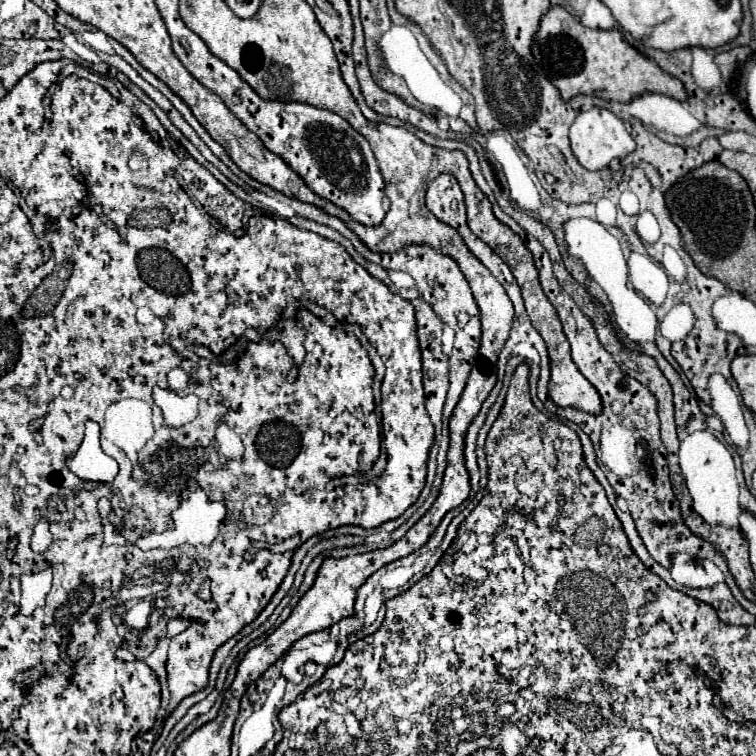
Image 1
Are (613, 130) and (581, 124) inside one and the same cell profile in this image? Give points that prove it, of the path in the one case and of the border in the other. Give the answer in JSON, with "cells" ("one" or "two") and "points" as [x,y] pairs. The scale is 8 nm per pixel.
{"cells":"one","points":[[595,122]]}

